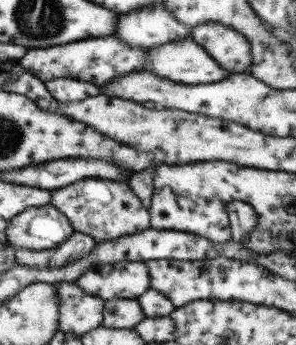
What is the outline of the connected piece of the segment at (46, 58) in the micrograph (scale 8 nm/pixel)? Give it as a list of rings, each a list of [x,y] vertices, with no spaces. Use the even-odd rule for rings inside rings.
[[[106,35],[92,39],[84,38],[76,43],[66,43],[60,47],[56,45],[56,47],[42,49],[27,49],[24,57],[20,59],[20,65],[40,81],[68,77],[68,79],[90,81],[100,88],[106,82],[120,78],[124,73],[147,71],[147,67],[144,67],[147,56],[145,51],[146,48],[130,47],[127,43],[122,43],[117,36]]]

